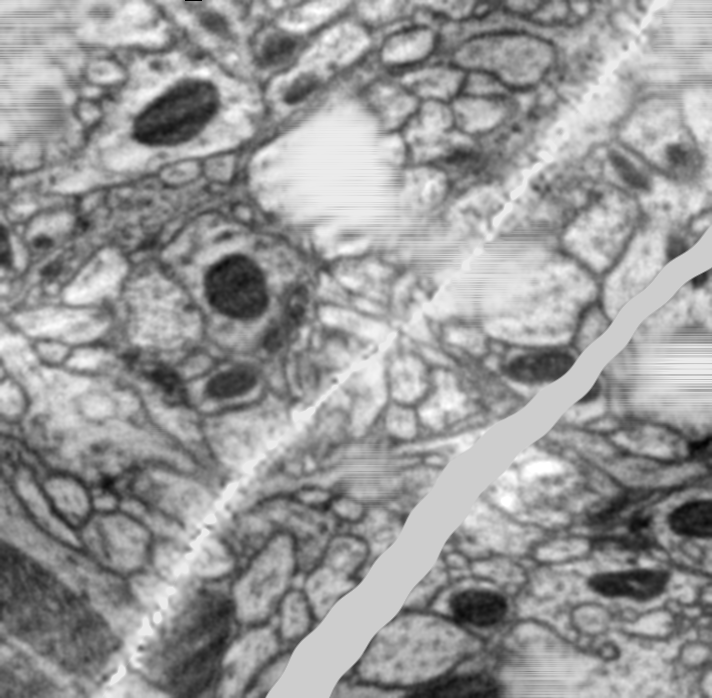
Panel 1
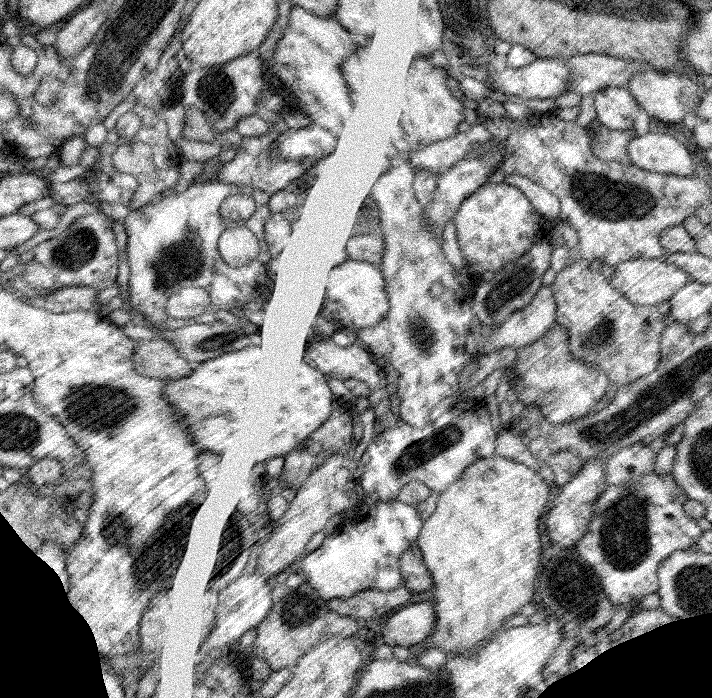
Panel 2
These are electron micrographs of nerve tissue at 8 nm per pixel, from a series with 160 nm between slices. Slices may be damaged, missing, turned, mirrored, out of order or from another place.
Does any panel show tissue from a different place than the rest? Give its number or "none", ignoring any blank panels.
none

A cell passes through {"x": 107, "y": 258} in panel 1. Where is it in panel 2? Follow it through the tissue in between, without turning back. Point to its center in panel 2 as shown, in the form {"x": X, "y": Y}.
{"x": 687, "y": 305}

